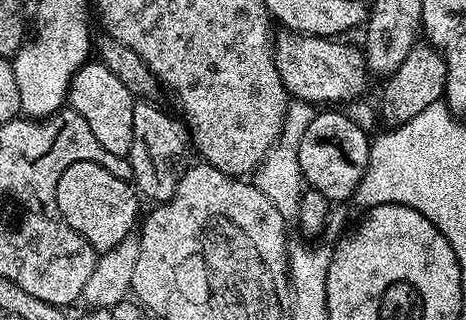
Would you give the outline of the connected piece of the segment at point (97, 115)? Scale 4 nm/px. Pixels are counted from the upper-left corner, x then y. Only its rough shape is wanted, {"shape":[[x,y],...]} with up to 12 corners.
{"shape":[[101,61],[70,82],[69,106],[108,153],[129,156],[136,96]]}

